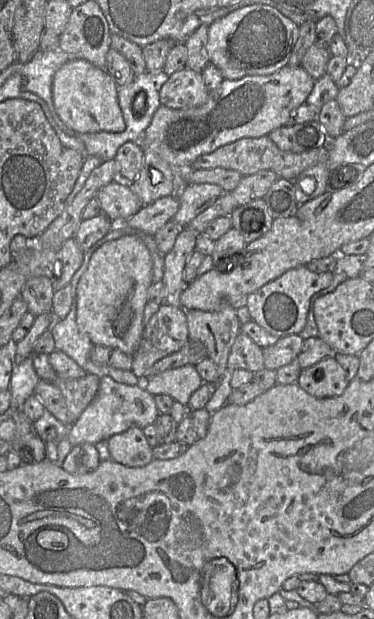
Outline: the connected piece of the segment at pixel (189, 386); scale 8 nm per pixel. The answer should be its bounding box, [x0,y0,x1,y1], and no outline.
[144,365,203,406]

